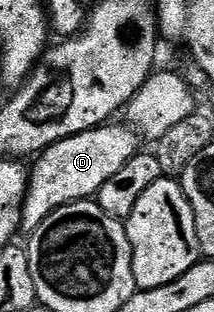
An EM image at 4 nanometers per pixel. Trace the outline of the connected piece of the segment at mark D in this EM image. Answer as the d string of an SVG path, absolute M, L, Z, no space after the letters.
M127 125L111 126L95 127L91 131L83 131L80 135L57 141L34 160L35 168L33 166L30 168L27 194L24 195L21 204L21 227L24 232L30 233L37 230L41 221L45 221L45 217L49 217L49 213L53 213L65 205L98 196L101 185L105 185L105 181L109 181L109 177L113 177L137 154L140 150L139 145L141 145L139 135Z

